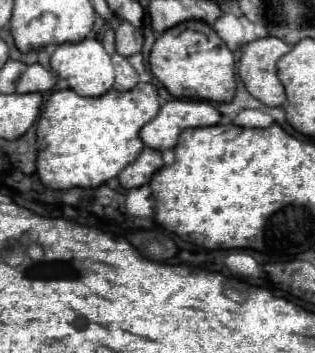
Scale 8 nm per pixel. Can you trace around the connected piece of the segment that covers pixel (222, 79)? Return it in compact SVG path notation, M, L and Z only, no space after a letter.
M187 20L165 30L153 44L153 50L149 54L149 68L175 98L225 102L227 92L229 100L235 96L233 52L225 46L217 32L201 20Z

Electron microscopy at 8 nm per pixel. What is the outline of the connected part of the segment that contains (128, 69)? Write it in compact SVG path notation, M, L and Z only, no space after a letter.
M113 54L111 60L113 60L113 66L115 66L115 90L125 92L125 90L135 88L137 82L139 82L139 74L127 62L127 58L123 58L119 54Z

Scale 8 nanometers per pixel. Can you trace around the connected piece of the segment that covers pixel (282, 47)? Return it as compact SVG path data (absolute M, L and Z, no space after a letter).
M275 36L259 38L243 46L237 64L237 74L241 76L247 92L267 106L283 106L285 90L277 78L277 60L289 52L289 44Z

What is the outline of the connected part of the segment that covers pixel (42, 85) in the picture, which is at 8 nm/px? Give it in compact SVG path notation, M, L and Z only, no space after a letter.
M41 64L29 66L17 80L17 92L29 94L29 92L49 92L55 86L55 74Z

